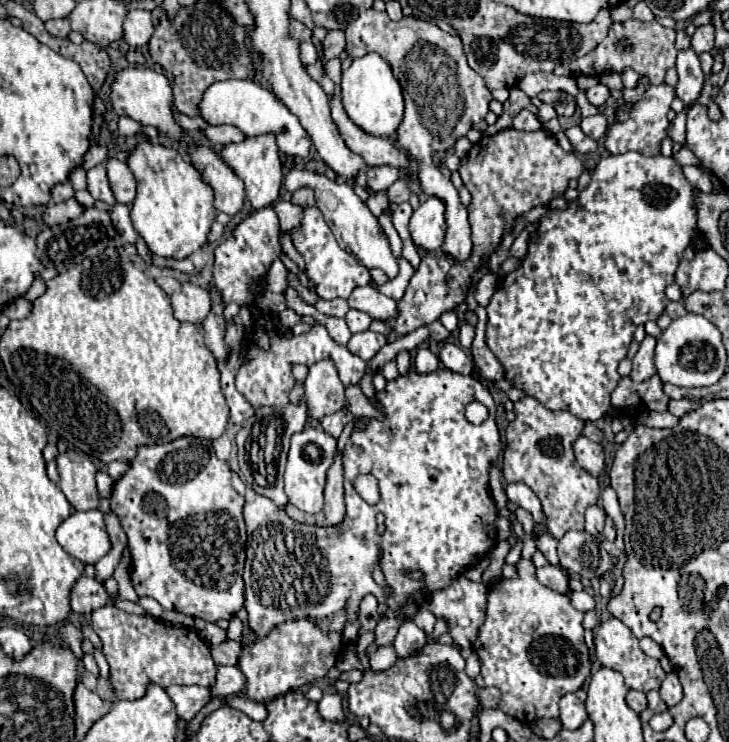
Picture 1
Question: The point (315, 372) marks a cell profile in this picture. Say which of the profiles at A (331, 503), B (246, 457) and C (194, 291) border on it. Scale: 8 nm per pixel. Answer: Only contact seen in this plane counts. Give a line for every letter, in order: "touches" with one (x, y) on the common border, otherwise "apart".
A: apart
B: touches (306, 405)
C: apart

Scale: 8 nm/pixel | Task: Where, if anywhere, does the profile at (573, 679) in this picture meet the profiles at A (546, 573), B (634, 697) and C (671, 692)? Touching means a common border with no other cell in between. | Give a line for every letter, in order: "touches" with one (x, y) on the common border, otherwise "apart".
A: touches (547, 586)
B: apart
C: apart

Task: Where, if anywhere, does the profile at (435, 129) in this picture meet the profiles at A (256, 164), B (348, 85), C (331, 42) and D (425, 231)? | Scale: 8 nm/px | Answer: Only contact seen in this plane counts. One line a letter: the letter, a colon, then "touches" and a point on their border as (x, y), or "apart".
A: apart
B: touches (396, 79)
C: touches (345, 40)
D: touches (444, 218)

